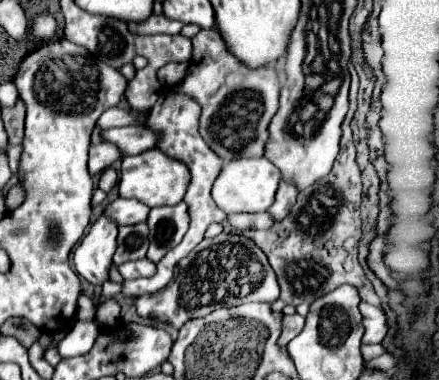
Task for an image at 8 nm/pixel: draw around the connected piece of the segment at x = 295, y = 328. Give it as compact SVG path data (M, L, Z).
M291 314L291 316L283 316L283 330L281 330L281 336L279 336L279 340L277 340L277 344L283 348L287 342L291 342L295 336L297 336L297 332L303 328L303 324L305 324L305 318L303 316L299 316L299 314Z

